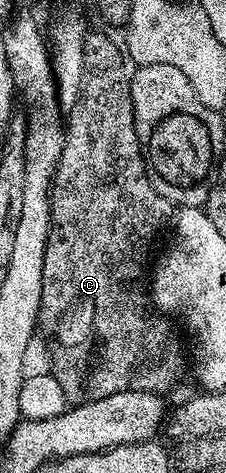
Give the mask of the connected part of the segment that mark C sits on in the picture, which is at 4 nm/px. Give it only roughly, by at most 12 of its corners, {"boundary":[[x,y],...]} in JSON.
{"boundary":[[82,44],[38,330],[72,404],[165,392],[186,350],[146,289],[174,207],[125,55]]}

